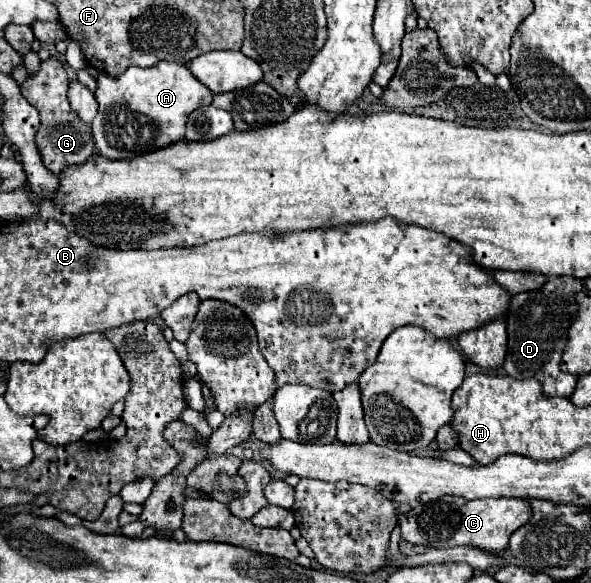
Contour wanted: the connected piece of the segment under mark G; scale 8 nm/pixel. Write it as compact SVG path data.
M50 56L48 60L44 60L40 64L40 70L34 76L28 76L24 80L22 88L22 96L38 110L40 114L40 128L36 132L36 148L42 156L44 166L52 172L58 174L64 166L72 166L72 164L82 164L84 160L88 160L94 154L94 140L92 134L88 130L88 126L76 116L76 112L72 110L66 92L68 92L68 76L64 70L64 64L56 58Z

